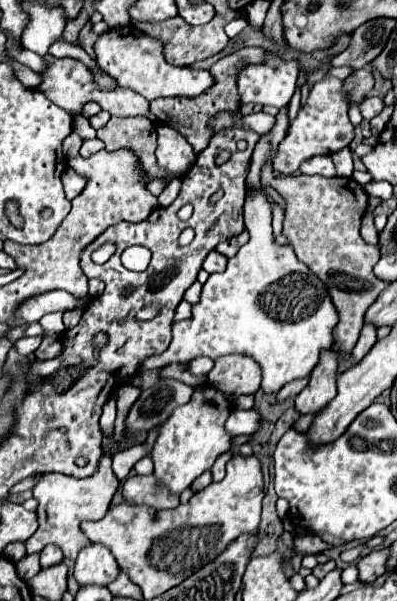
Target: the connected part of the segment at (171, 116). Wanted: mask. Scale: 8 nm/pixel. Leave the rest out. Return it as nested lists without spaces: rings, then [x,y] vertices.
[[[238,49],[226,57],[222,57],[220,61],[216,61],[210,69],[212,77],[214,77],[214,83],[212,87],[208,87],[202,95],[198,97],[168,97],[168,99],[154,99],[152,101],[152,113],[156,115],[156,119],[164,125],[170,125],[174,129],[178,129],[186,139],[188,143],[194,147],[194,153],[202,153],[206,147],[208,147],[208,141],[214,133],[214,129],[210,127],[210,119],[220,113],[220,111],[230,111],[230,113],[238,113],[240,111],[240,95],[238,95],[238,87],[236,87],[236,81],[238,81],[238,73],[246,67],[246,65],[258,65],[258,63],[264,63],[264,57],[266,55],[266,49]]]

